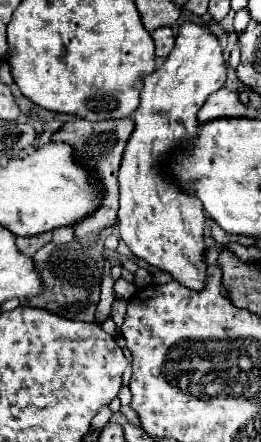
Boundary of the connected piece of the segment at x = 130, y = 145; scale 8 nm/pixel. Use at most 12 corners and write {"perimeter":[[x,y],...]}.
{"perimeter":[[183,22],[143,80],[119,170],[129,250],[207,282],[201,202],[161,172],[227,80],[219,38]]}

